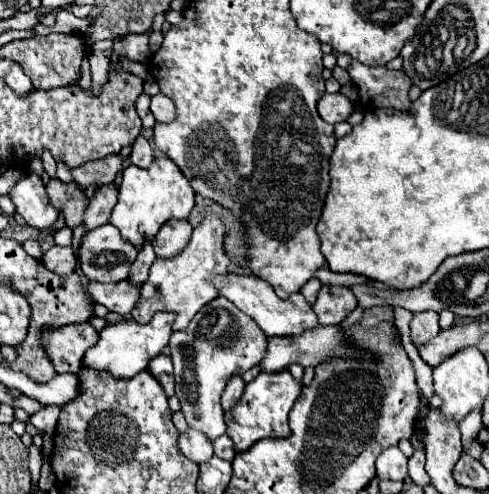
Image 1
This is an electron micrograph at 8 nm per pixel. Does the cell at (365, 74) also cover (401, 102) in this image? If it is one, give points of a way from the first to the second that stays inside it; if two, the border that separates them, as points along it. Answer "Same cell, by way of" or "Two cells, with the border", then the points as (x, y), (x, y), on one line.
Same cell, by way of (378, 86)

